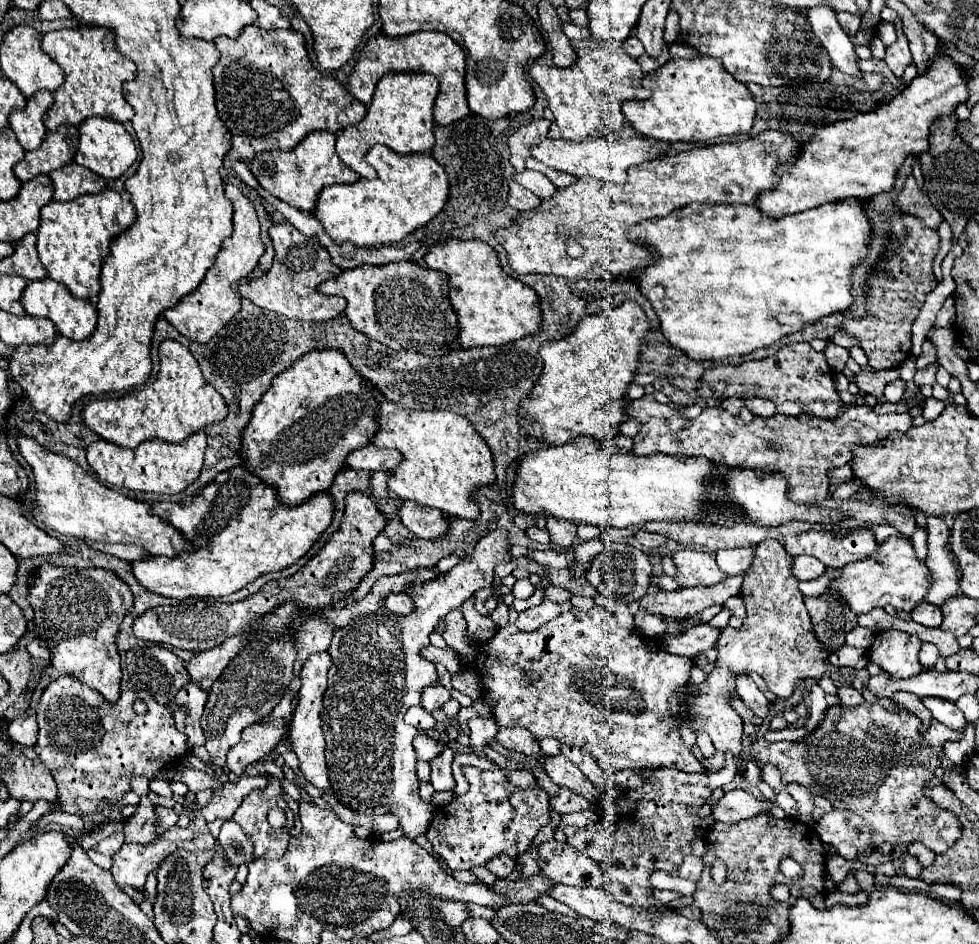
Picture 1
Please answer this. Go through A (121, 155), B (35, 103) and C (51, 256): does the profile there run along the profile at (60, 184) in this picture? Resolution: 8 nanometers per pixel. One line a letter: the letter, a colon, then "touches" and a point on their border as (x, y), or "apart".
A: touches (92, 170)
B: apart
C: touches (80, 195)

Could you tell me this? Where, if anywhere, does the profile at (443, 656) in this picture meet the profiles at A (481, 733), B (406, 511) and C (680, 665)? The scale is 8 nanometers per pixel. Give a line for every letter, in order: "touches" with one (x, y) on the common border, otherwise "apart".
A: apart
B: apart
C: touches (459, 662)

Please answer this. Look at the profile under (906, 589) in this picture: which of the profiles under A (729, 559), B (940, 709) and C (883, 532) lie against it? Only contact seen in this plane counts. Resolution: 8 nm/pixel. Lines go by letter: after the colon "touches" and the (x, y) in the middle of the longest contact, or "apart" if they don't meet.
A: apart
B: apart
C: touches (887, 538)

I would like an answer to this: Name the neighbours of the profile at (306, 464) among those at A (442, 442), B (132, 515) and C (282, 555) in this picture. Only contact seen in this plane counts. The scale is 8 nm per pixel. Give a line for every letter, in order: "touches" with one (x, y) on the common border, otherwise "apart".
A: touches (376, 420)
B: apart
C: touches (275, 489)

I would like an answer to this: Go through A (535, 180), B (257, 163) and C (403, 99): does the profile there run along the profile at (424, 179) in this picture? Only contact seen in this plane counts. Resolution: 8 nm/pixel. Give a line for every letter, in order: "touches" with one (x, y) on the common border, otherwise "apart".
A: apart
B: touches (330, 185)
C: touches (393, 151)

